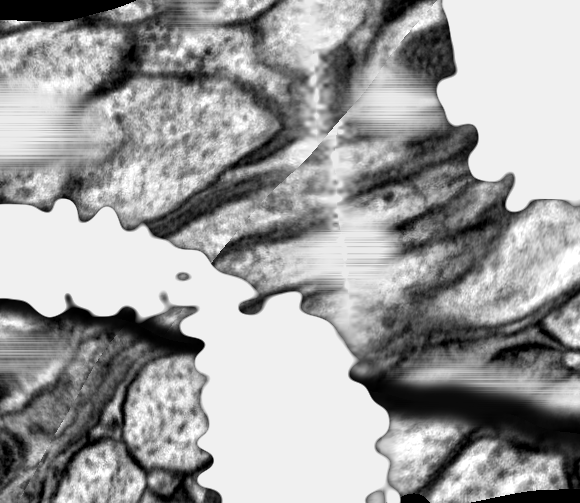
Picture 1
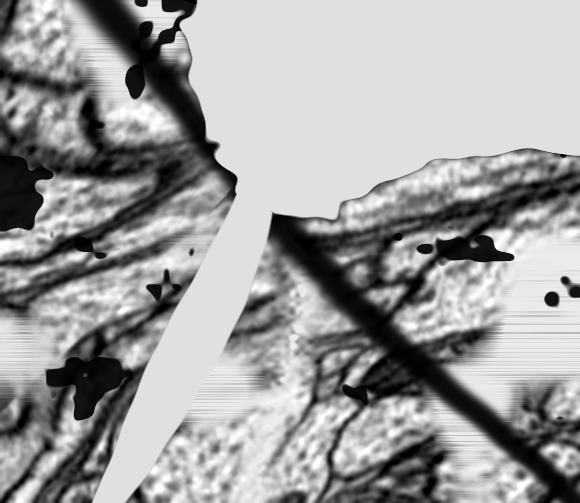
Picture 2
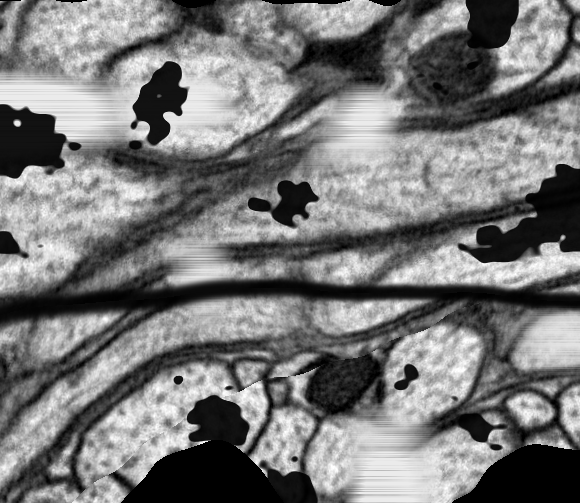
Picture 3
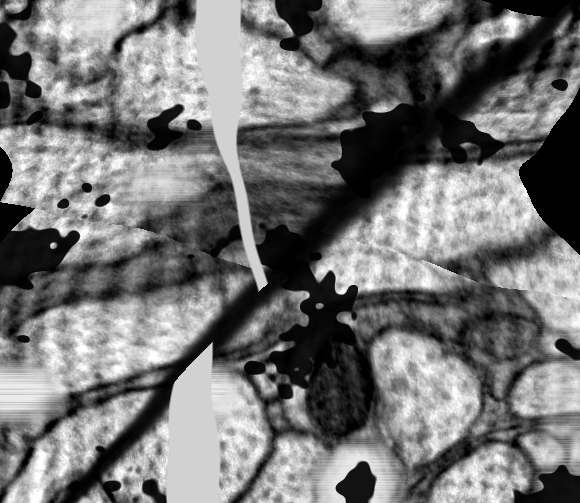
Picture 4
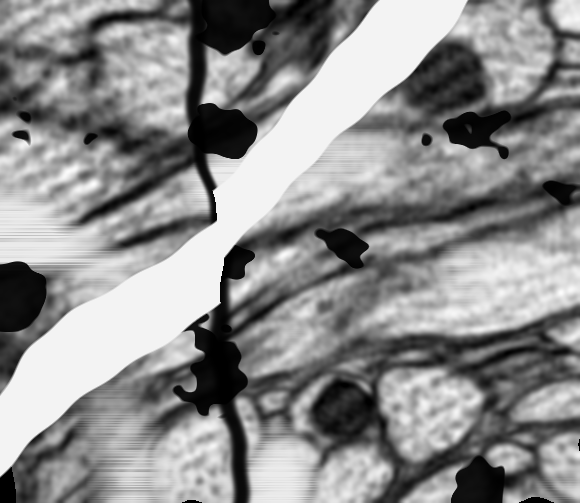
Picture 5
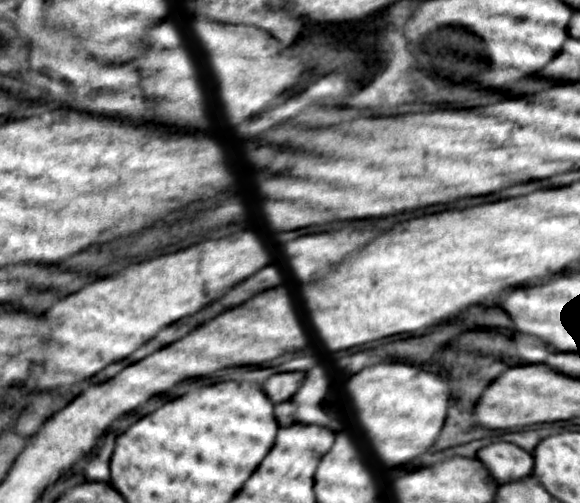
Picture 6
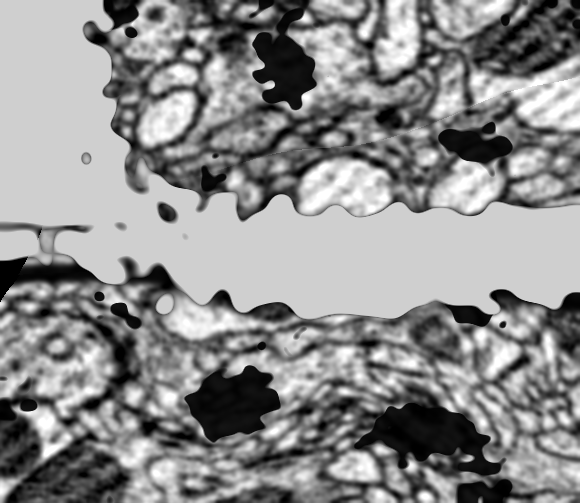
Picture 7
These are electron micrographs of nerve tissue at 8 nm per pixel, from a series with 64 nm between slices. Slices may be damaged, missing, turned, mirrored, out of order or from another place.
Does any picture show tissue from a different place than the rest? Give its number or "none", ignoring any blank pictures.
7

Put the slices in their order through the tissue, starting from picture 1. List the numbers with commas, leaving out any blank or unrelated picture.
1, 5, 2, 3, 6, 4

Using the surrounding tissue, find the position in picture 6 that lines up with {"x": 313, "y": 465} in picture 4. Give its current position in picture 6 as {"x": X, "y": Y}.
{"x": 313, "y": 453}

